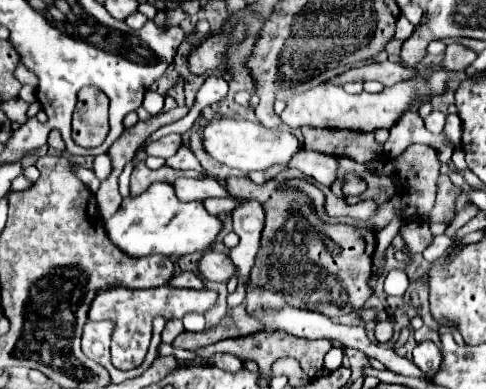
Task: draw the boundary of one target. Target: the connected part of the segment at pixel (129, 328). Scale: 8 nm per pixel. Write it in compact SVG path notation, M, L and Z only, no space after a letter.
M157 286L157 288L147 288L147 290L127 290L127 288L109 288L109 290L101 290L89 310L89 320L111 320L115 324L113 328L113 364L119 370L131 370L137 368L147 354L149 348L149 332L151 332L151 322L155 316L163 316L165 320L177 318L181 320L185 314L189 312L197 312L197 314L205 314L207 310L211 310L217 302L217 292L213 290L191 290L191 288L173 288L173 286Z

